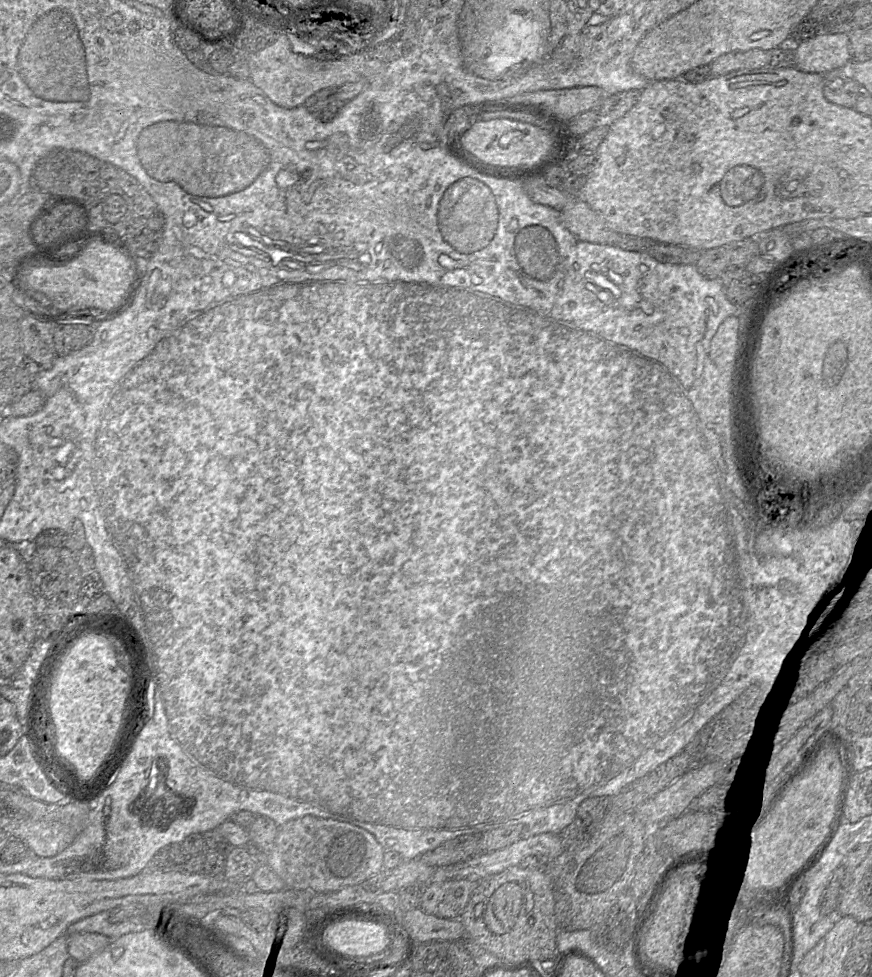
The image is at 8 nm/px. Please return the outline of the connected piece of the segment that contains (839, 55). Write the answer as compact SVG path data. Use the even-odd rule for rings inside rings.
M849 33L816 34L794 51L794 67L807 73L825 74L842 68L850 59Z

